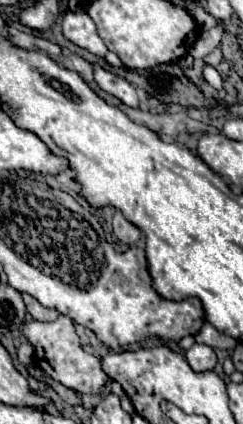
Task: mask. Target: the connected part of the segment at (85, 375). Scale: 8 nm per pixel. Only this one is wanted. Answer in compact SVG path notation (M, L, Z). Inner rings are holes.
M60 315L56 321L52 323L40 323L40 321L30 321L24 325L24 333L28 337L28 341L34 345L36 349L36 361L38 365L58 383L66 385L72 391L78 393L100 393L100 389L104 387L104 383L108 381L100 359L96 359L94 355L86 353L80 345L80 339L74 331L74 323Z

